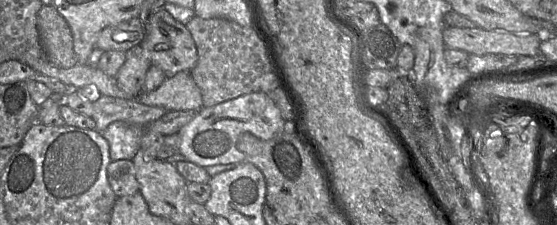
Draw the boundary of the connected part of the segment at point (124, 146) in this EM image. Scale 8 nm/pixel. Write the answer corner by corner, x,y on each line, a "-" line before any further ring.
115,121
103,133
110,147
111,161
132,160
140,149
141,139
147,126
138,126

